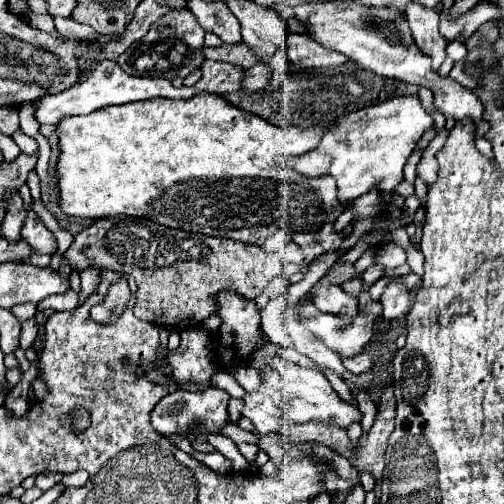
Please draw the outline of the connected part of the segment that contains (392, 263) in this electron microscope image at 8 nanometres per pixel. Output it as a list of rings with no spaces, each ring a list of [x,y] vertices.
[[[394,242],[380,248],[378,254],[376,254],[376,264],[382,264],[386,268],[396,268],[396,266],[400,266],[404,262],[406,262],[406,252],[400,246],[396,246]]]

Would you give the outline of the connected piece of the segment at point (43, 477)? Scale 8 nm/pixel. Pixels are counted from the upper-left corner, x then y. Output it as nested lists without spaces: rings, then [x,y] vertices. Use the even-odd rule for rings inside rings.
[[[48,472],[48,474],[38,474],[36,476],[36,480],[34,480],[34,484],[40,488],[40,490],[50,490],[54,484],[58,484],[60,482],[60,474],[52,474],[52,472]]]

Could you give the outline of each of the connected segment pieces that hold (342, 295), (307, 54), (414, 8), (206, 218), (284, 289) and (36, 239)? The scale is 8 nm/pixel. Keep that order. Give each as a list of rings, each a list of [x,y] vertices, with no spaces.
[[[324,286],[324,288],[314,288],[314,304],[322,312],[332,312],[346,316],[350,312],[358,312],[354,302],[354,296],[346,294],[340,286]]]
[[[288,34],[288,58],[302,68],[338,68],[348,62],[344,54],[326,50],[308,34]]]
[[[408,4],[406,20],[412,30],[416,46],[432,58],[432,68],[438,70],[446,58],[446,38],[438,32],[438,12],[432,8],[422,8],[420,4]]]
[[[198,94],[190,100],[158,98],[130,102],[126,106],[106,106],[86,116],[68,116],[56,124],[56,136],[60,144],[60,156],[56,164],[60,192],[58,206],[66,216],[74,218],[104,220],[118,214],[138,216],[176,230],[222,236],[238,242],[264,242],[268,236],[280,230],[292,230],[294,238],[298,238],[302,246],[312,238],[314,254],[312,258],[306,256],[306,262],[312,262],[318,254],[338,248],[344,242],[344,234],[332,230],[334,214],[342,214],[344,208],[352,208],[358,220],[382,214],[378,190],[342,206],[336,200],[334,178],[306,178],[294,170],[282,170],[278,166],[278,158],[304,154],[318,146],[322,130],[326,130],[324,124],[316,128],[282,130],[250,112],[230,106],[216,94]]]
[[[278,276],[278,278],[272,278],[266,288],[262,290],[262,294],[266,294],[270,300],[280,296],[280,294],[288,294],[288,288],[290,288],[290,278],[288,276]]]
[[[34,210],[28,212],[28,218],[22,228],[22,238],[26,238],[34,254],[54,254],[56,252],[56,240],[52,232],[38,220]]]

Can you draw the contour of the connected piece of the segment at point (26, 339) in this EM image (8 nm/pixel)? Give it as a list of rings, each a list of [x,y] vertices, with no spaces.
[[[34,318],[22,322],[22,332],[20,332],[20,348],[22,350],[28,350],[34,340],[36,340],[36,334],[38,334],[38,324]]]

